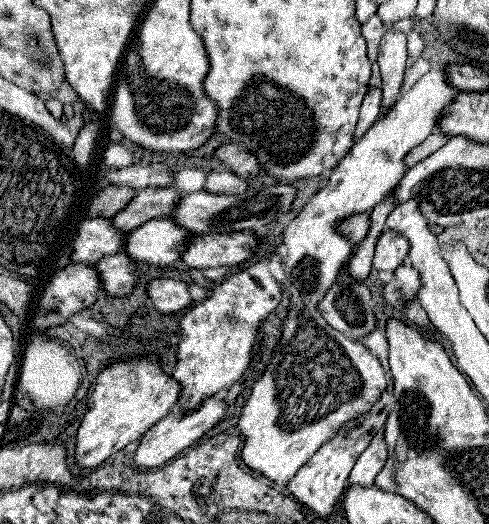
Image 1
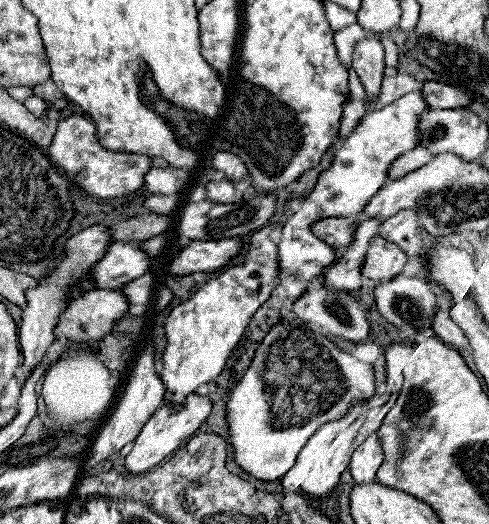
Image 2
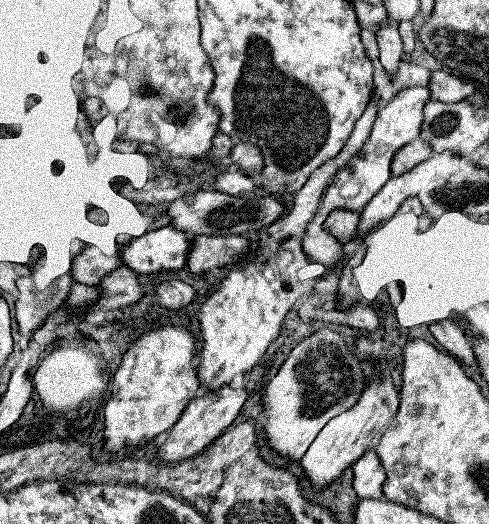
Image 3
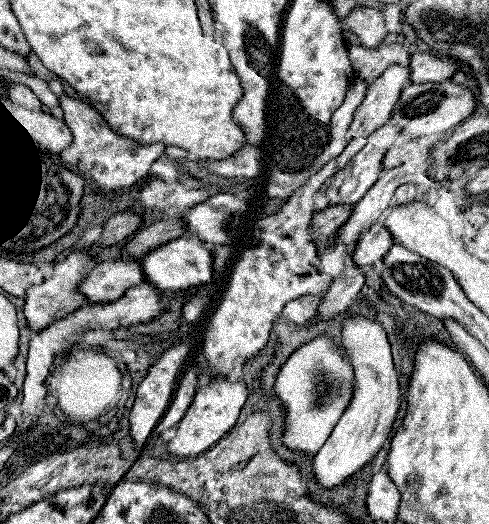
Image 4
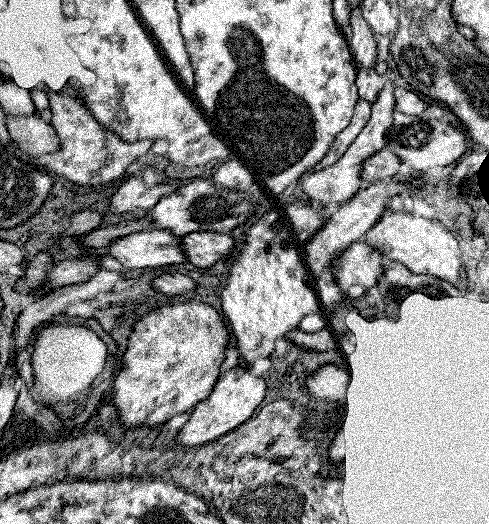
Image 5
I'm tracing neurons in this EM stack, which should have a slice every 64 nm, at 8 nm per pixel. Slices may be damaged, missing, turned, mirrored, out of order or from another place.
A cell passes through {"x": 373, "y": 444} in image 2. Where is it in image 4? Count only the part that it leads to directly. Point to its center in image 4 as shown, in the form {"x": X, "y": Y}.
{"x": 383, "y": 501}

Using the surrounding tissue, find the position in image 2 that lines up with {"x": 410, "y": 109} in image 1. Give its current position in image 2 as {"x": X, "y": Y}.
{"x": 397, "y": 122}

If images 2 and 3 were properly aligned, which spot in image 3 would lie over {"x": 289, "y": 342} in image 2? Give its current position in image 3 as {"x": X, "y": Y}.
{"x": 313, "y": 344}

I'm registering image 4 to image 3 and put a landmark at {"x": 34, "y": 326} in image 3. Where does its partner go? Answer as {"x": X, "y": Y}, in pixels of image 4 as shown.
{"x": 40, "y": 336}

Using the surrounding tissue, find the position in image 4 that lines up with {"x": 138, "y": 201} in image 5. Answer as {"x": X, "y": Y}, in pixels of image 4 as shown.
{"x": 158, "y": 203}

